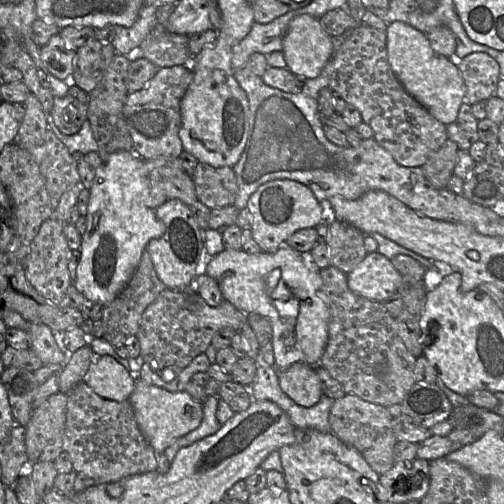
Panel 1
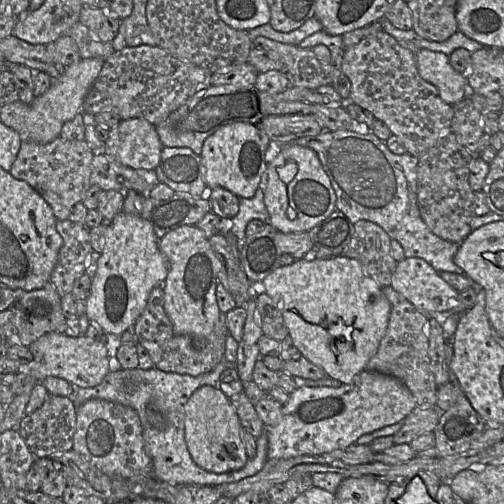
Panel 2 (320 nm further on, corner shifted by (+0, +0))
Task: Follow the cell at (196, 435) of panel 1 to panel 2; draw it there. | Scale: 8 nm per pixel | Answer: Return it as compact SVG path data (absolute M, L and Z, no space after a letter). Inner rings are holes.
M223 359L211 371L199 376L163 372L155 367L148 370L142 370L138 367L128 370L118 369L110 371L103 381L95 387L79 388L72 385L72 392L68 398L76 408L90 399L103 399L134 409L143 428L145 450L153 462L154 478L168 482L171 485L189 486L193 489L198 486L218 486L224 483L235 483L255 475L264 467L268 460L268 437L266 431L256 439L257 452L254 458L249 459L246 465L239 470L221 474L206 471L196 465L185 441L186 405L190 397L198 388L206 385L219 388L220 376L229 368L235 369L235 363L230 363ZM148 407L161 413L166 423L164 428L159 429L149 423Z

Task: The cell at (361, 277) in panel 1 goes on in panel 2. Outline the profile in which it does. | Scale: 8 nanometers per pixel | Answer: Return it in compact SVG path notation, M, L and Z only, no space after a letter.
M422 258L398 262L390 286L424 315L449 312L460 305L459 292Z

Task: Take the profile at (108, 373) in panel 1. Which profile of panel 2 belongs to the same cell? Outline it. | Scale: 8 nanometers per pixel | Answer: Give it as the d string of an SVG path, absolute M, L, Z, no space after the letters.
M51 332L41 336L28 348L33 357L29 363L29 374L37 383L54 376L79 388L91 388L99 385L111 371L107 346L84 335L69 337L64 333Z

